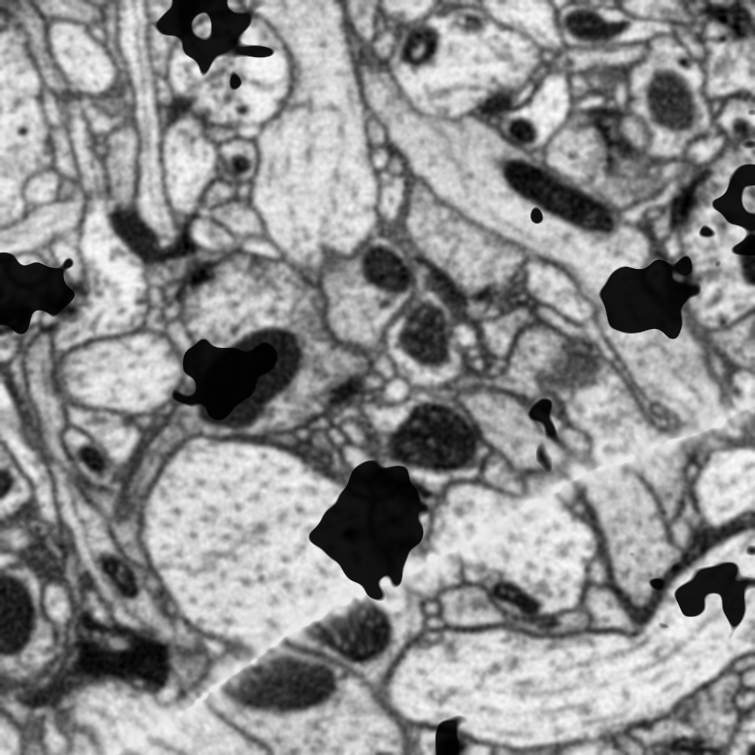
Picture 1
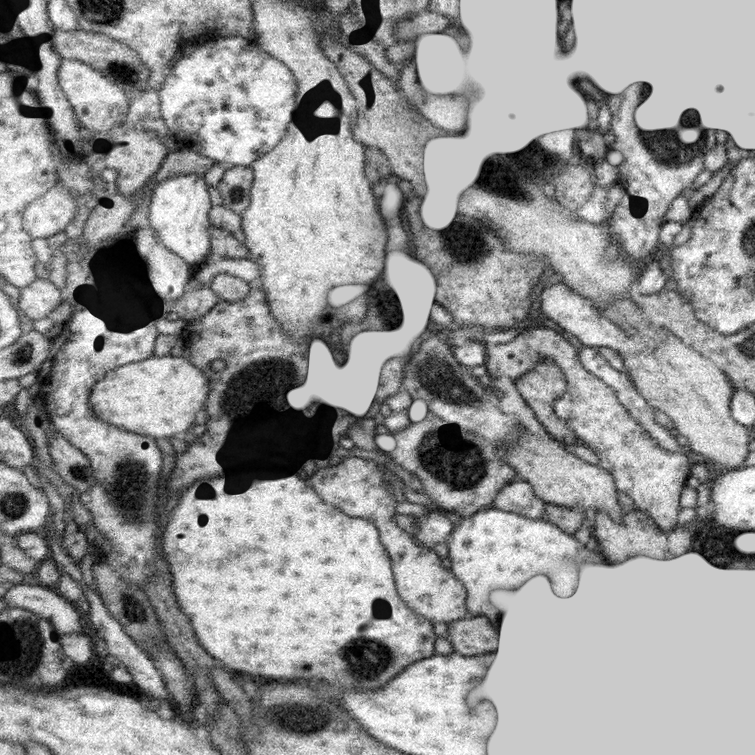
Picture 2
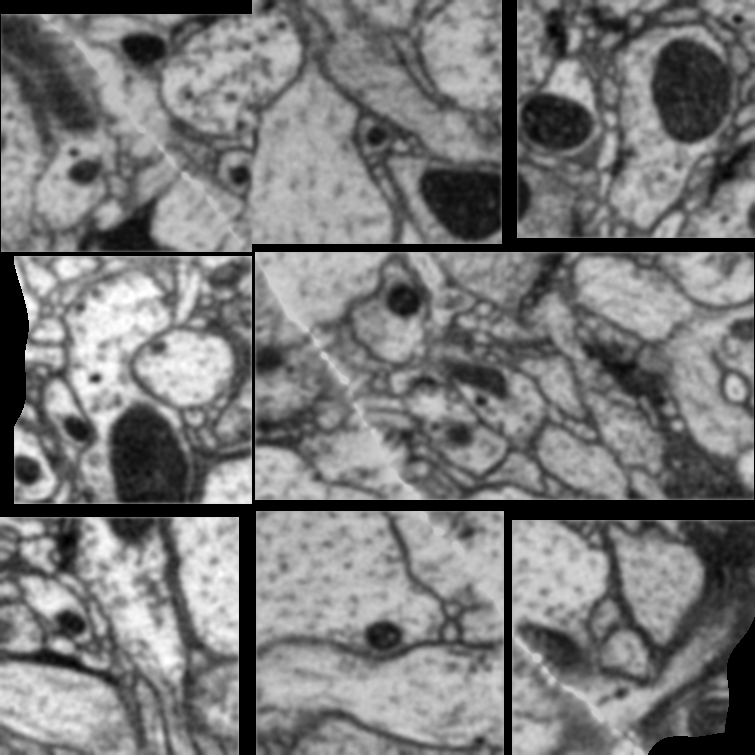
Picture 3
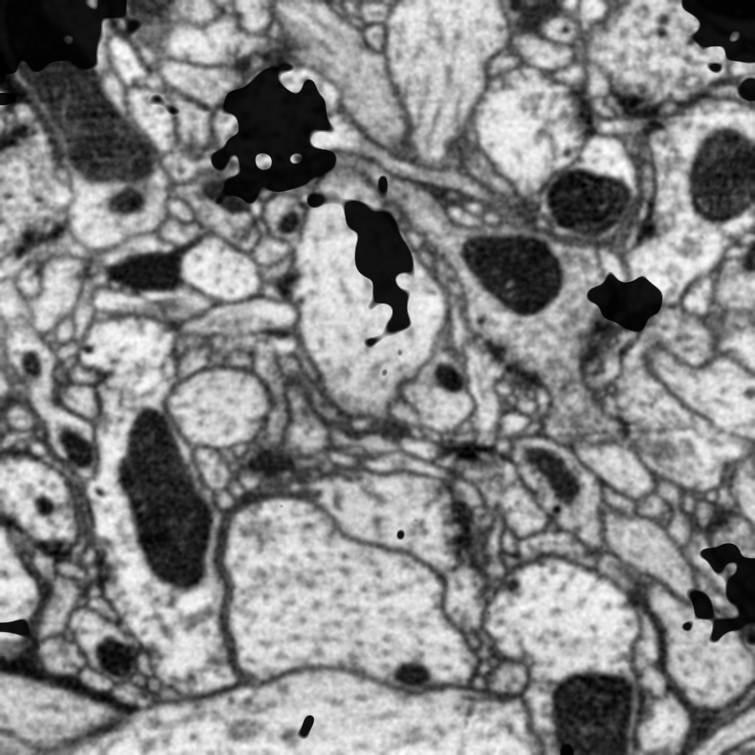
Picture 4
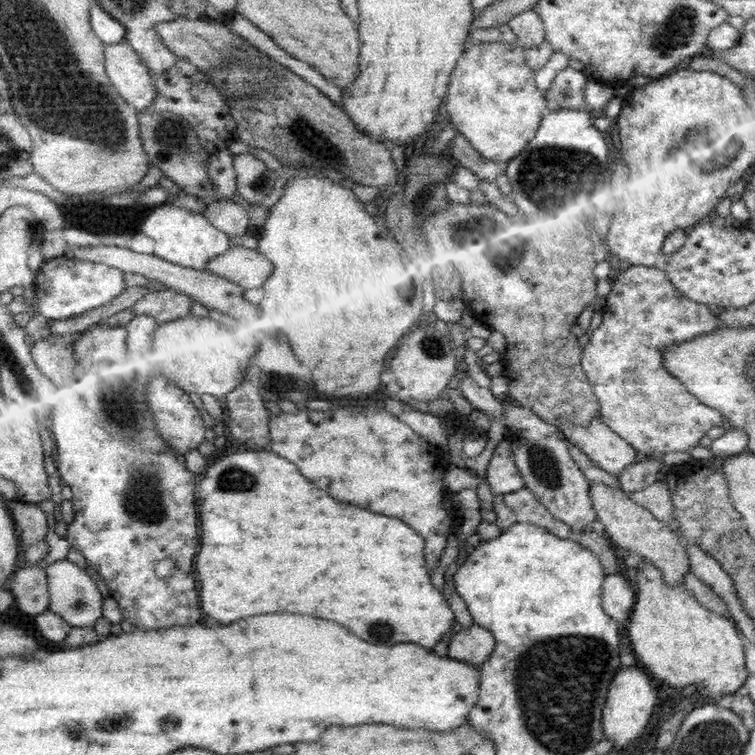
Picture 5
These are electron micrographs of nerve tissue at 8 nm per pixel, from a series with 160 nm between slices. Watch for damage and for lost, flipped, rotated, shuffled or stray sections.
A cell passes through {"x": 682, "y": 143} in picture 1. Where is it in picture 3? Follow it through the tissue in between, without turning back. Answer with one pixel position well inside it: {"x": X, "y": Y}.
{"x": 676, "y": 96}

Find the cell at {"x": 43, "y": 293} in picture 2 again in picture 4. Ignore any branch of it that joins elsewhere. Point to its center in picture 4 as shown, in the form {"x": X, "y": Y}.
{"x": 105, "y": 300}

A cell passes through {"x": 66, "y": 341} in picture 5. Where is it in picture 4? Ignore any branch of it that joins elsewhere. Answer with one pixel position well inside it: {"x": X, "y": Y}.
{"x": 81, "y": 399}

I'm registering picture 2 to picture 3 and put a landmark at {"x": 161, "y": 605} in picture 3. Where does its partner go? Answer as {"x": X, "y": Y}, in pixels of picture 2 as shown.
{"x": 177, "y": 619}

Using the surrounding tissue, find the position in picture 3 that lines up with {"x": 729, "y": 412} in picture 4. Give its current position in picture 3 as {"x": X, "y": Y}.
{"x": 689, "y": 343}

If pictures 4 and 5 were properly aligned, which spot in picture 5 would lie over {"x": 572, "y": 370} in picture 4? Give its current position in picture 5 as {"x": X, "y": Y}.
{"x": 546, "y": 330}

